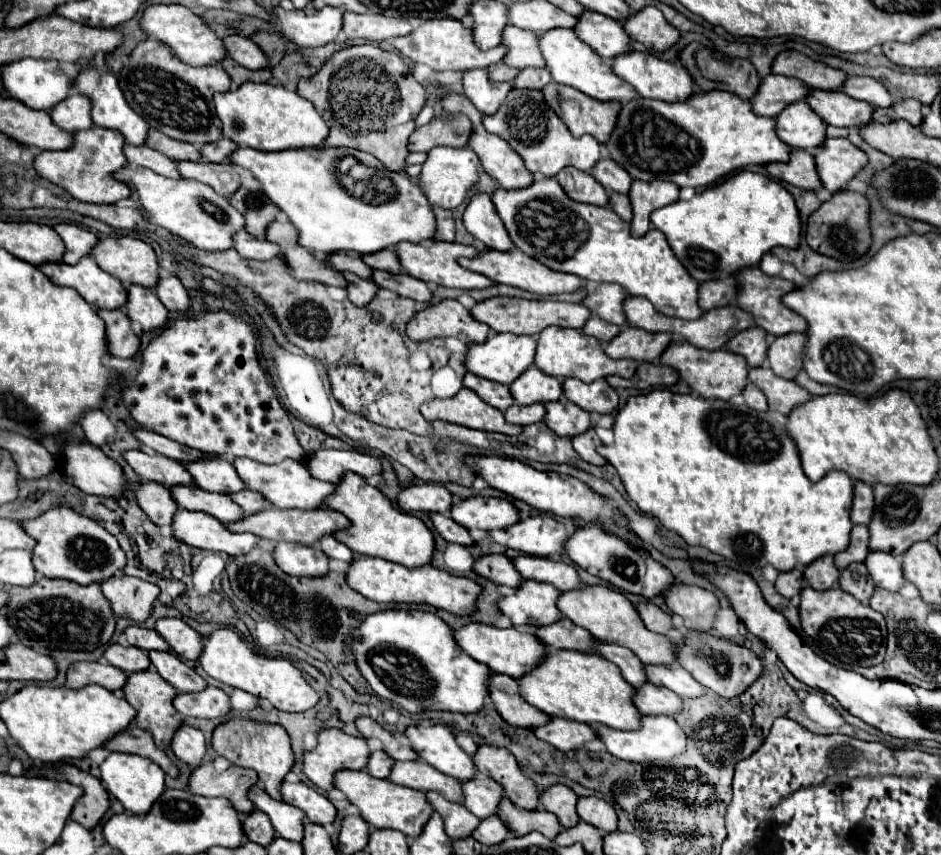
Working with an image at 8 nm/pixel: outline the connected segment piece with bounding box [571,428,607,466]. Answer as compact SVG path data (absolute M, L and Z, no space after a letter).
M593 428L587 430L587 434L579 434L579 436L575 436L571 442L573 442L577 454L579 454L585 462L595 464L595 466L605 466L605 464L607 464L607 460L605 460L603 456L597 454L597 448L603 446L603 442L599 440L599 436L595 434Z

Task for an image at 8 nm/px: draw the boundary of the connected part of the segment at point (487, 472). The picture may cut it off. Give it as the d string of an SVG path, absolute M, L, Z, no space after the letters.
M469 454L463 462L467 462L467 468L481 476L491 488L501 490L517 500L527 502L529 506L541 510L541 512L553 512L557 516L581 516L587 522L593 522L595 518L601 520L615 520L625 522L625 518L615 512L599 494L595 494L589 486L585 486L581 480L557 472L539 472L529 464L523 464L519 460L503 458L503 456L473 456Z

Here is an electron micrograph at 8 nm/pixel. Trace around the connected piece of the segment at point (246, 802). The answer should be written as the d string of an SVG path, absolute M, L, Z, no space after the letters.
M205 762L203 766L199 766L199 770L193 770L189 776L189 790L193 794L227 798L235 806L235 810L239 810L243 816L255 810L255 804L247 796L247 792L255 784L257 784L255 770L231 766L225 772L217 772L211 762Z

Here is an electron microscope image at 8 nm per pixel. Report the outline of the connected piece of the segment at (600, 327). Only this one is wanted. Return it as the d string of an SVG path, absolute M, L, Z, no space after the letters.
M593 316L593 318L589 318L589 322L583 326L583 332L589 334L589 336L593 336L593 338L597 338L597 340L603 342L603 344L607 344L609 340L613 340L613 338L621 332L621 328L615 326L615 324L609 324L609 322L605 322L605 320L597 318L597 316Z

